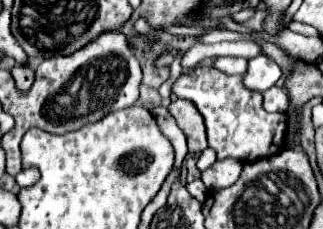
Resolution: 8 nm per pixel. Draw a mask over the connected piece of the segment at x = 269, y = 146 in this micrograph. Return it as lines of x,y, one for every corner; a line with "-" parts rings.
196,66
174,82
172,92
178,98
194,102
198,112
204,116
208,142
210,148
216,152
218,160
224,158
236,158
240,162
248,158
260,160
284,150
288,132
288,114
286,112
268,114
262,108
262,94
248,90
242,84
242,76
226,76
212,66

